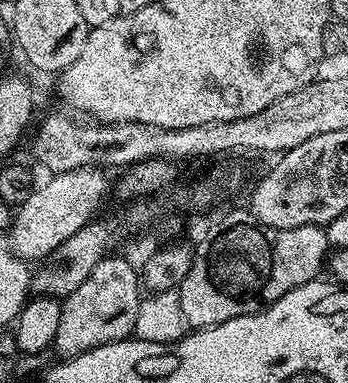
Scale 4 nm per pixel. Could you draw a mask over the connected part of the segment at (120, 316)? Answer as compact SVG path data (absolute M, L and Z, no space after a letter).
M107 257L99 261L96 269L92 269L92 273L88 273L88 281L84 281L84 285L80 285L80 289L76 289L62 300L60 325L56 328L53 345L53 350L55 352L59 351L59 356L69 357L80 353L88 353L100 345L108 345L133 336L136 313L138 312L138 306L143 301L143 296L138 295L138 291L140 292L140 275L136 267L133 267L128 260L114 258L118 257Z

